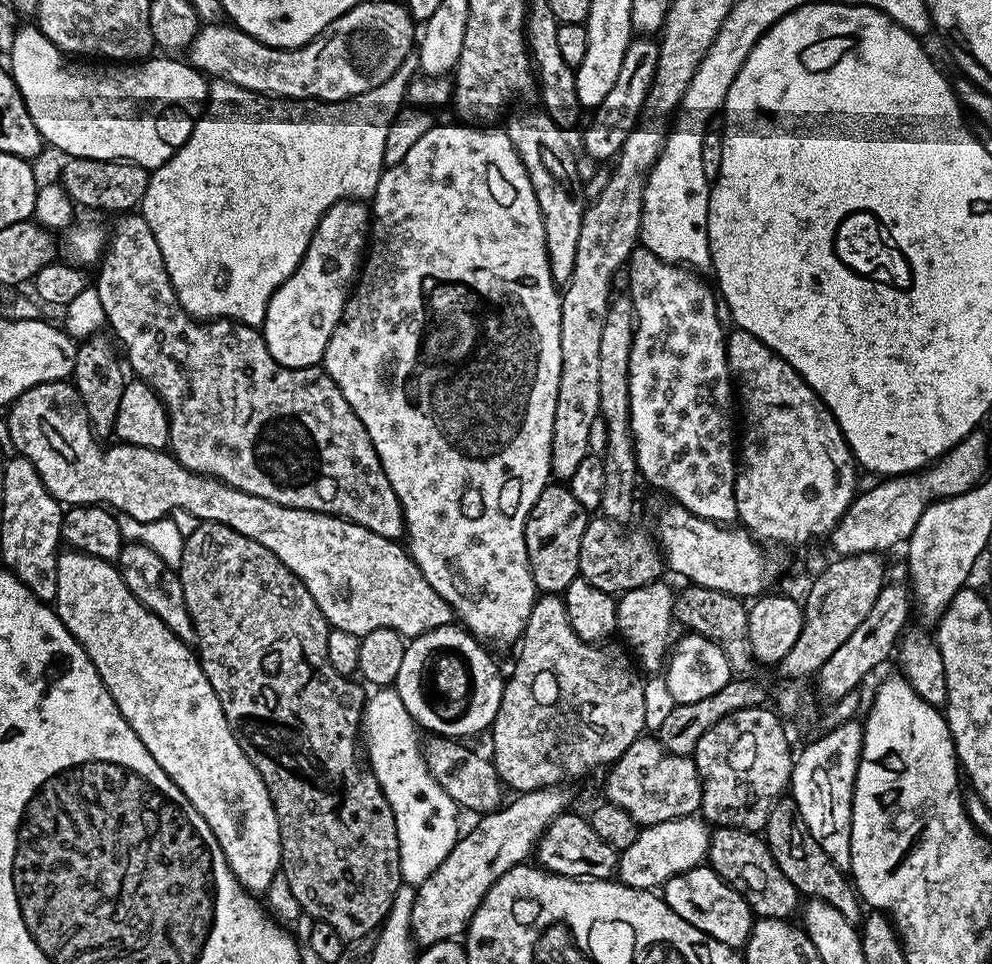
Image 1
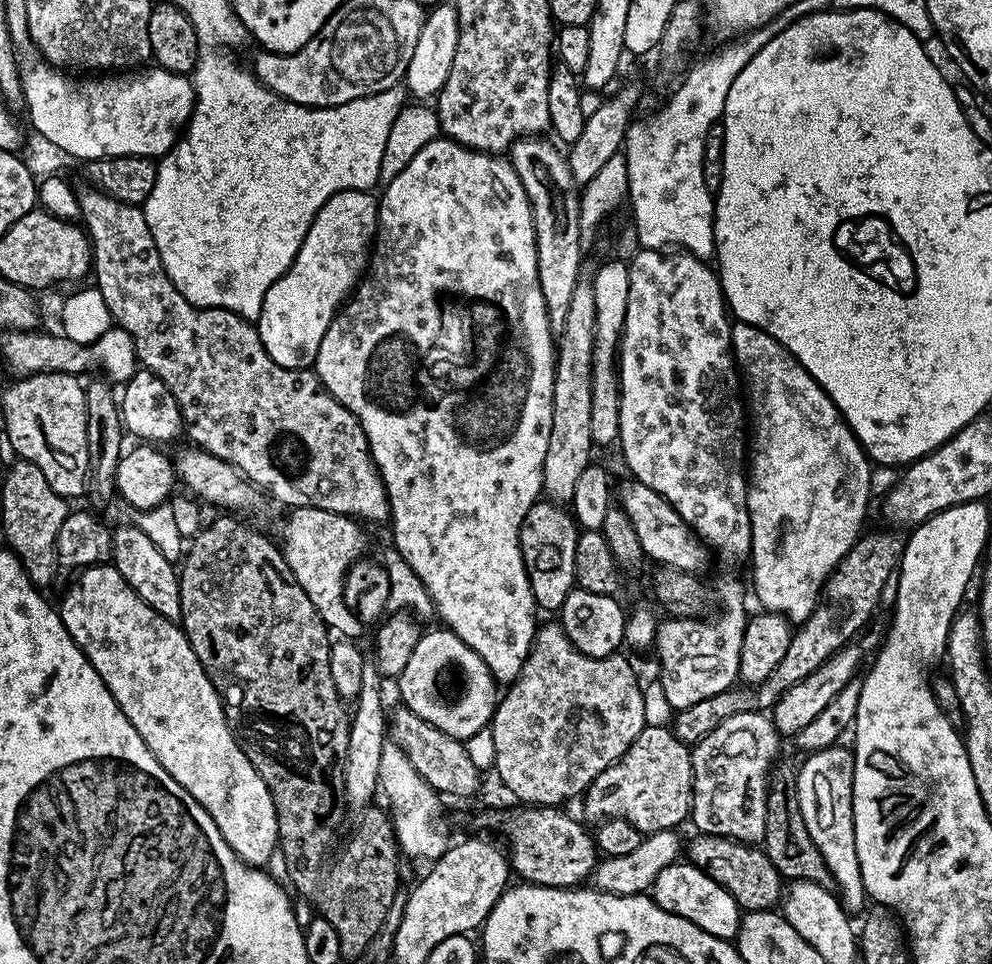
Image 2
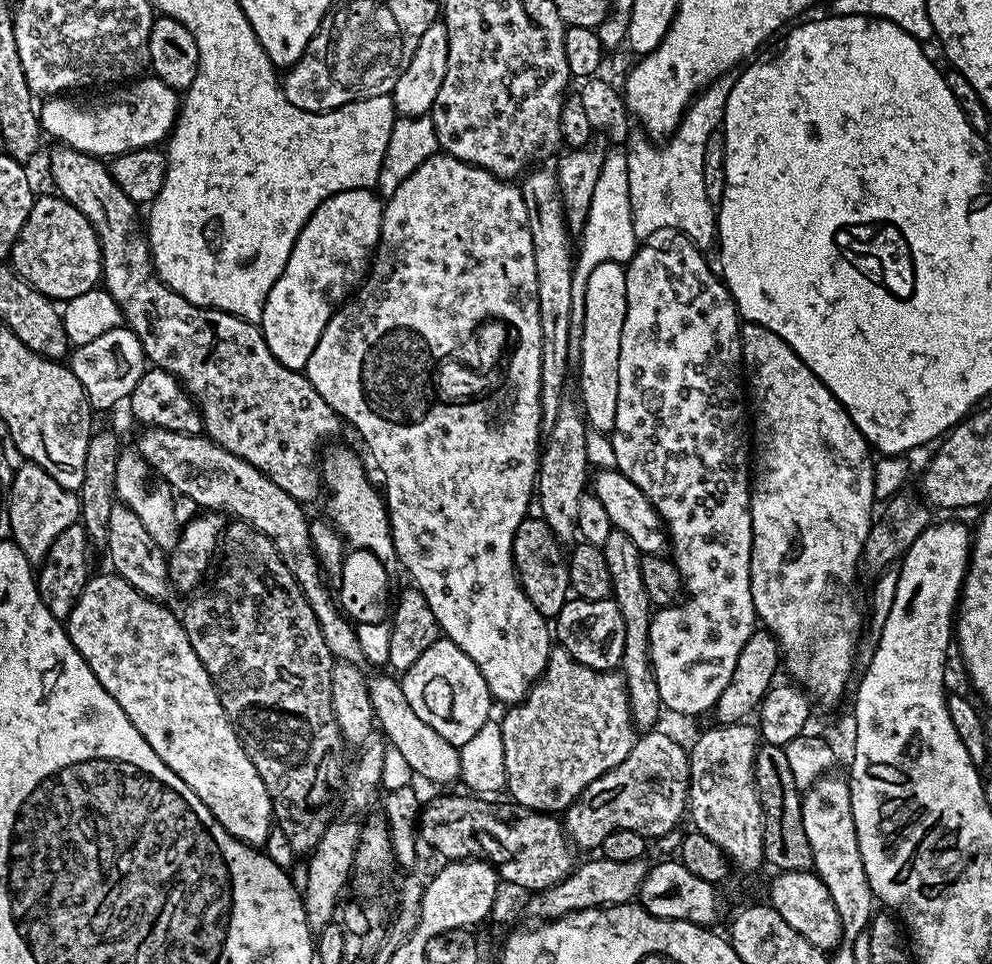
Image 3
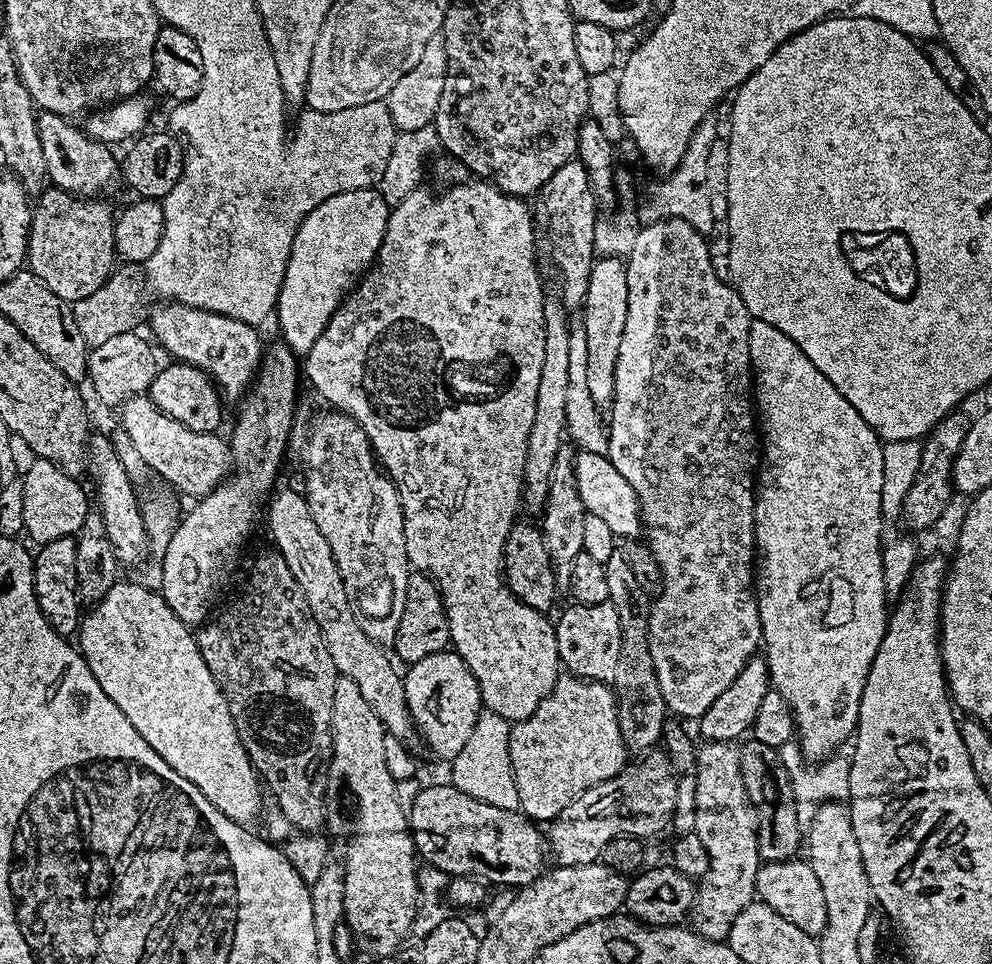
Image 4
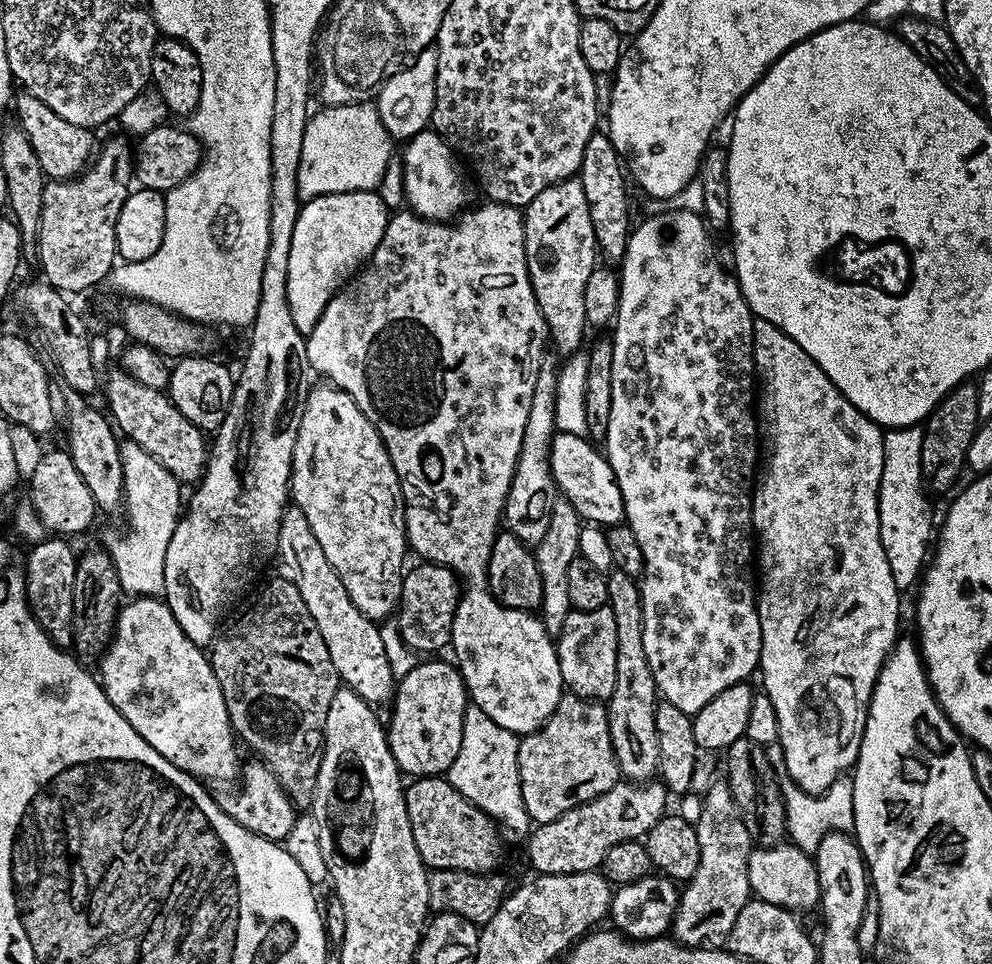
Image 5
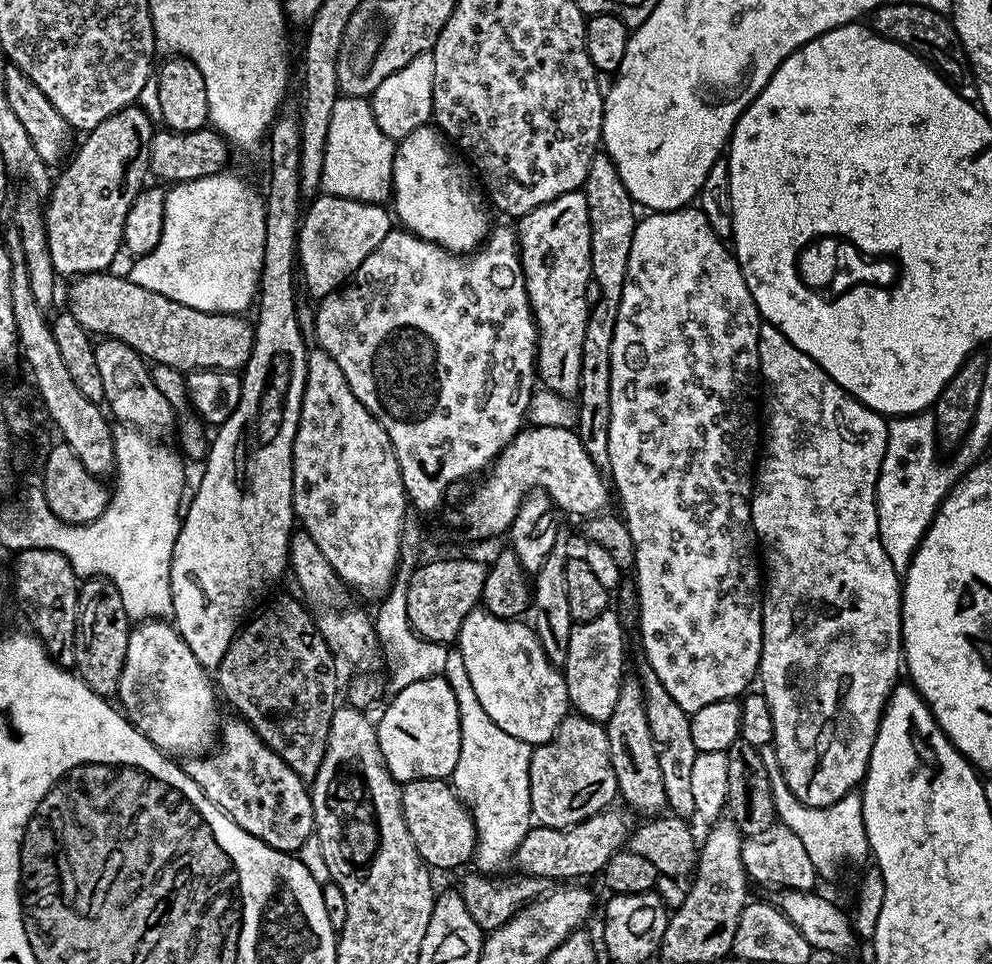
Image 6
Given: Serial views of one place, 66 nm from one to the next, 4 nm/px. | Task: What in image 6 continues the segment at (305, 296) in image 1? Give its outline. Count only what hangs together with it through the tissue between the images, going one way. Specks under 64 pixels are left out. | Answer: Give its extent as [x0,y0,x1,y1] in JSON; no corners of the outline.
[298,194,394,298]

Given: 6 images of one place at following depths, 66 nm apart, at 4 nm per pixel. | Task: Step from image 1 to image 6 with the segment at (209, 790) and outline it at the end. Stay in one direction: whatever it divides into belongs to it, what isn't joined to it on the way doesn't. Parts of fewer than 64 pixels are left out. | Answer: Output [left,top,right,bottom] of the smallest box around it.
[118,619,218,758]

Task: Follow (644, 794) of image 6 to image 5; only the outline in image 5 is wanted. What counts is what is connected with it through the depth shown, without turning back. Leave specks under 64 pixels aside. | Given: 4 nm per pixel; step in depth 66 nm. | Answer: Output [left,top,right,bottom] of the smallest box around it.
[607,570,659,783]

